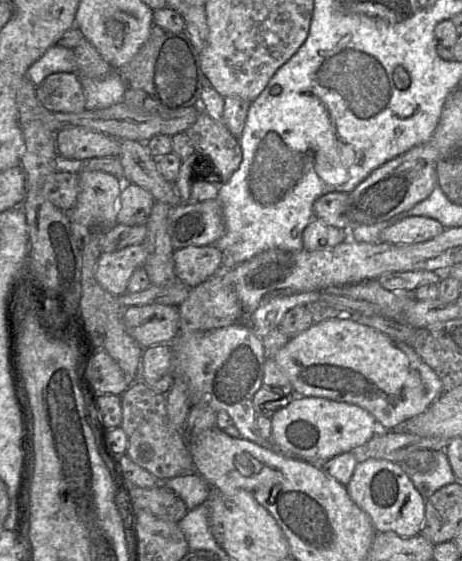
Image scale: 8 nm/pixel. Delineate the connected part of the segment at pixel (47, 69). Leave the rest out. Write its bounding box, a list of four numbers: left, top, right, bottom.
[26,44,77,86]

